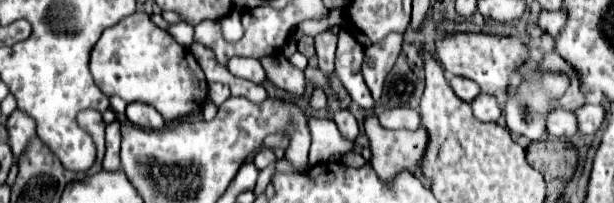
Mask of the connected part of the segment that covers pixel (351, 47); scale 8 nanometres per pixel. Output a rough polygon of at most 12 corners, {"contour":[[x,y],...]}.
{"contour":[[342,28],[335,74],[359,106],[373,110],[365,47]]}

